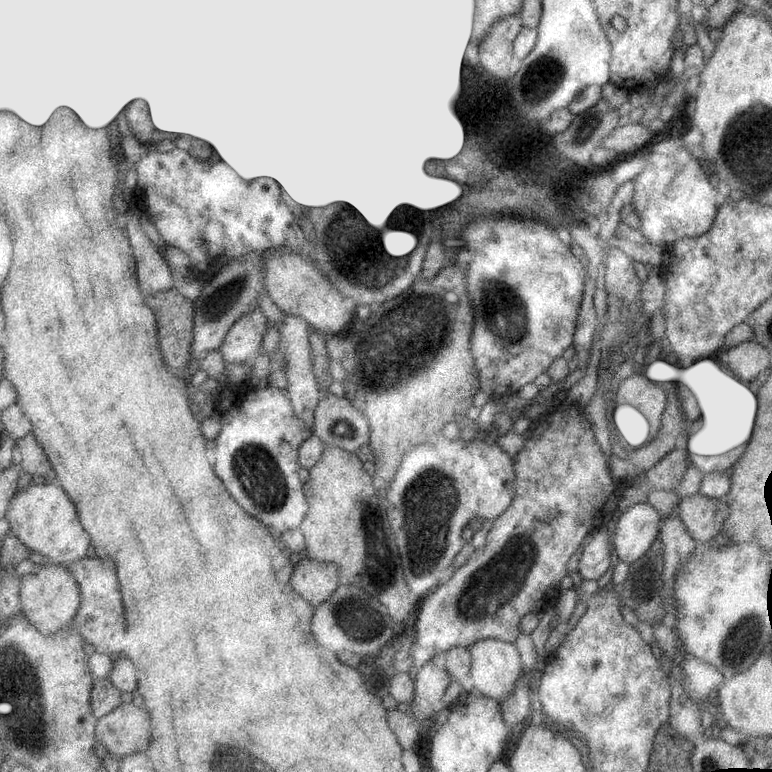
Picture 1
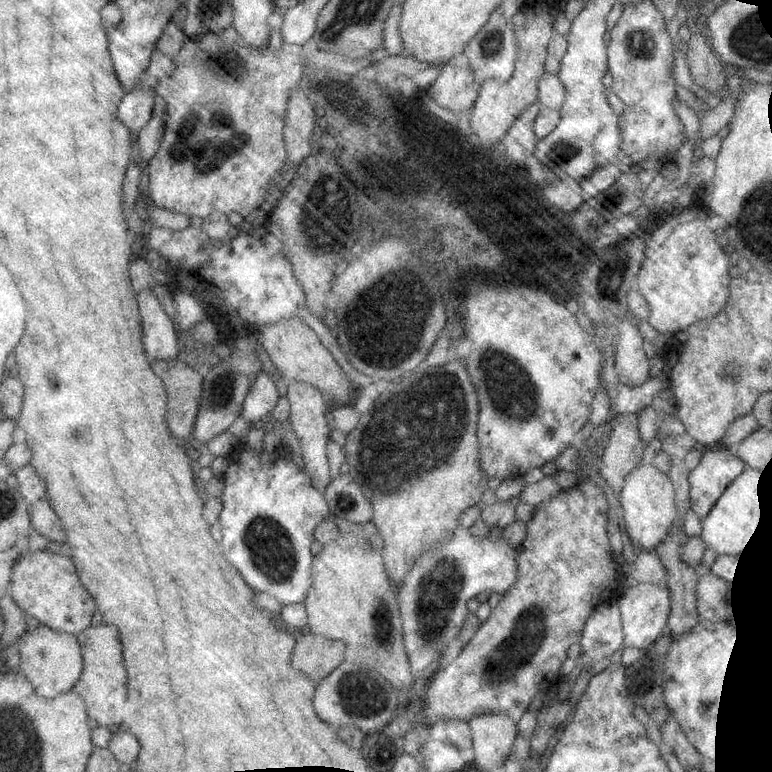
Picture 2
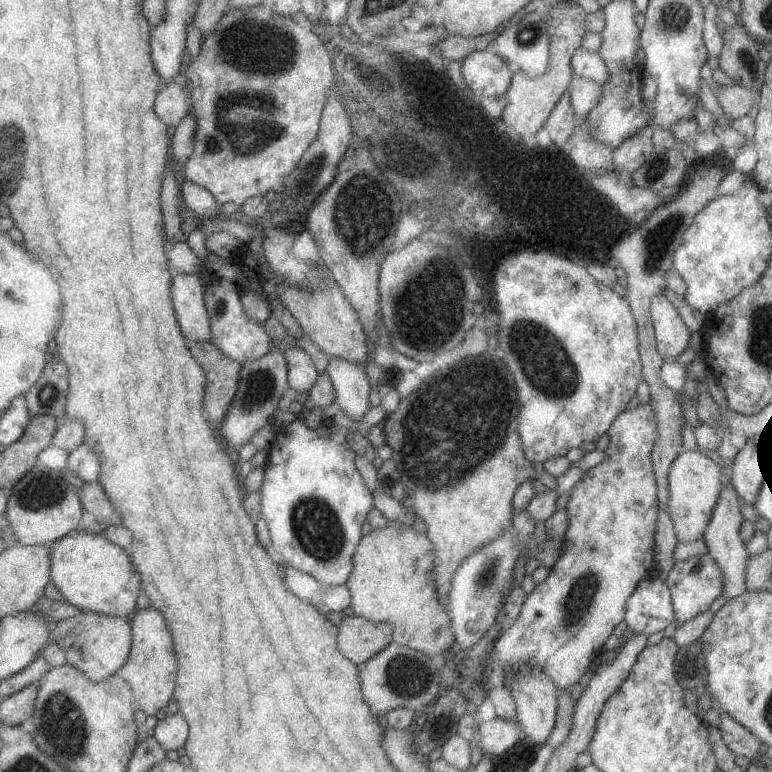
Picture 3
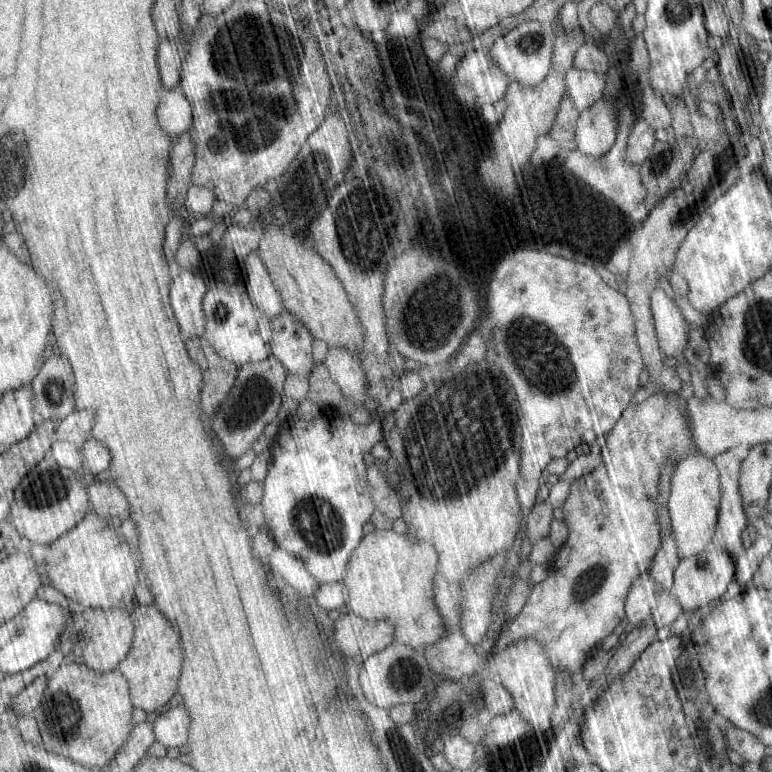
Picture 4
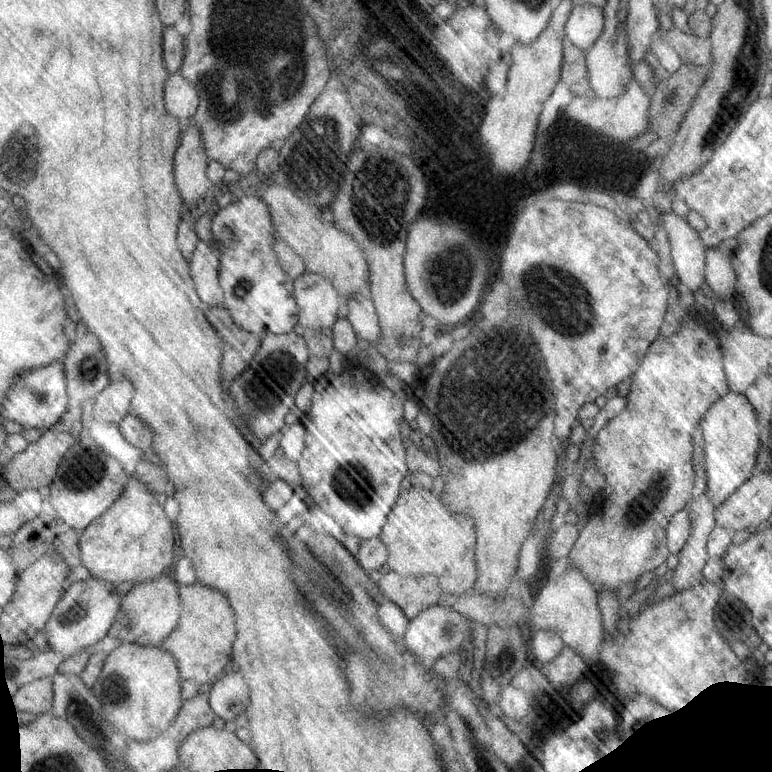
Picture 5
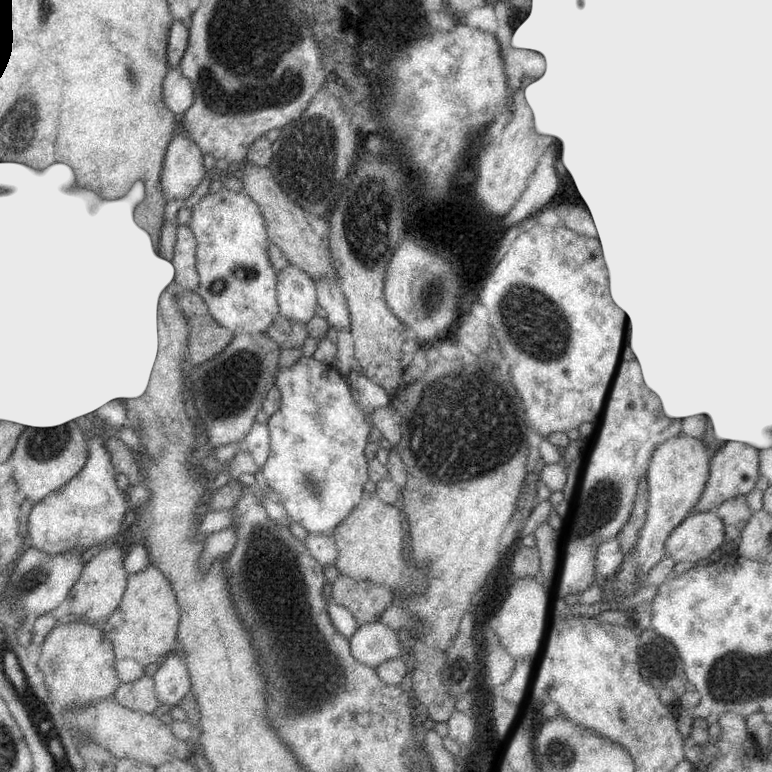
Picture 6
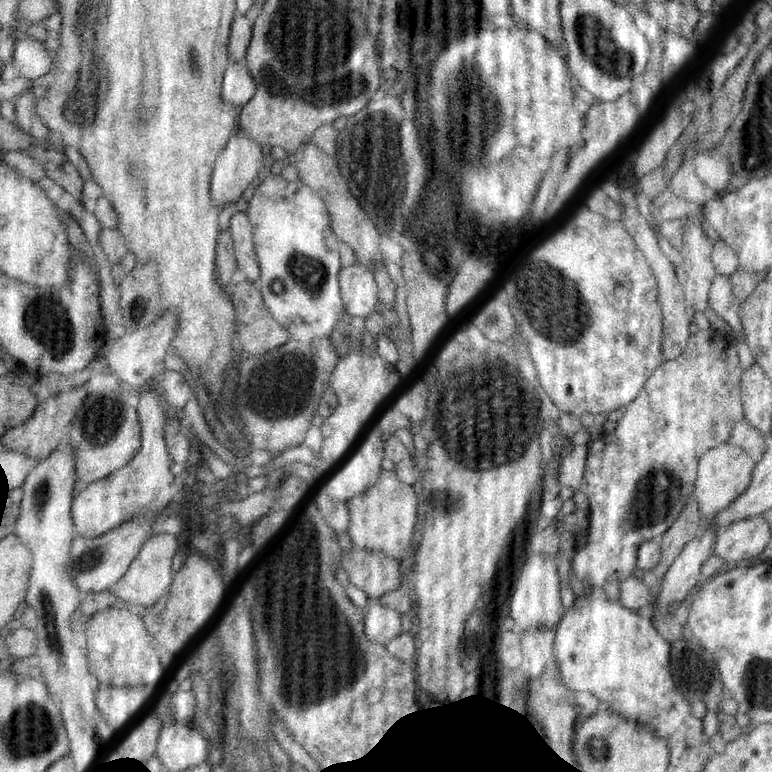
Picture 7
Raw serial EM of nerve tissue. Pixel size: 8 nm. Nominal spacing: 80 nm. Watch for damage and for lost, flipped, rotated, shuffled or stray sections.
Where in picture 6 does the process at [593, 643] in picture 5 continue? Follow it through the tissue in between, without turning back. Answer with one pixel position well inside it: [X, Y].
[526, 625]

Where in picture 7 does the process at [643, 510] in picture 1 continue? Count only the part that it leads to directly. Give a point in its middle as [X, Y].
[741, 543]

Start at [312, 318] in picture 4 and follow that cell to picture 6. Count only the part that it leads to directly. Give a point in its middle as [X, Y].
[287, 224]

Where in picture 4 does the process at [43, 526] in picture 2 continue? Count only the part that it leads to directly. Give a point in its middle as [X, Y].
[107, 500]

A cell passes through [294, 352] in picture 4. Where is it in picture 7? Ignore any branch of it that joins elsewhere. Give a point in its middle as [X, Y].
[358, 286]

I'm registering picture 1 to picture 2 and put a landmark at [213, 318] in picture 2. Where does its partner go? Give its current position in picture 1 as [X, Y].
[201, 243]

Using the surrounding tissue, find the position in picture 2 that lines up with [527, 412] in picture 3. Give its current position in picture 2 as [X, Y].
[486, 431]

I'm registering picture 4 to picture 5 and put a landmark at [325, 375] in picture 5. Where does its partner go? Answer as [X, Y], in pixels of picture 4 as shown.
[298, 410]

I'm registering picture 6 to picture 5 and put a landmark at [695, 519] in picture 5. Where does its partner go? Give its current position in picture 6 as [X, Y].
[629, 552]

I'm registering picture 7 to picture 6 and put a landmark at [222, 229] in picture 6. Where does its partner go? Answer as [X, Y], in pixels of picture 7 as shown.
[284, 223]

